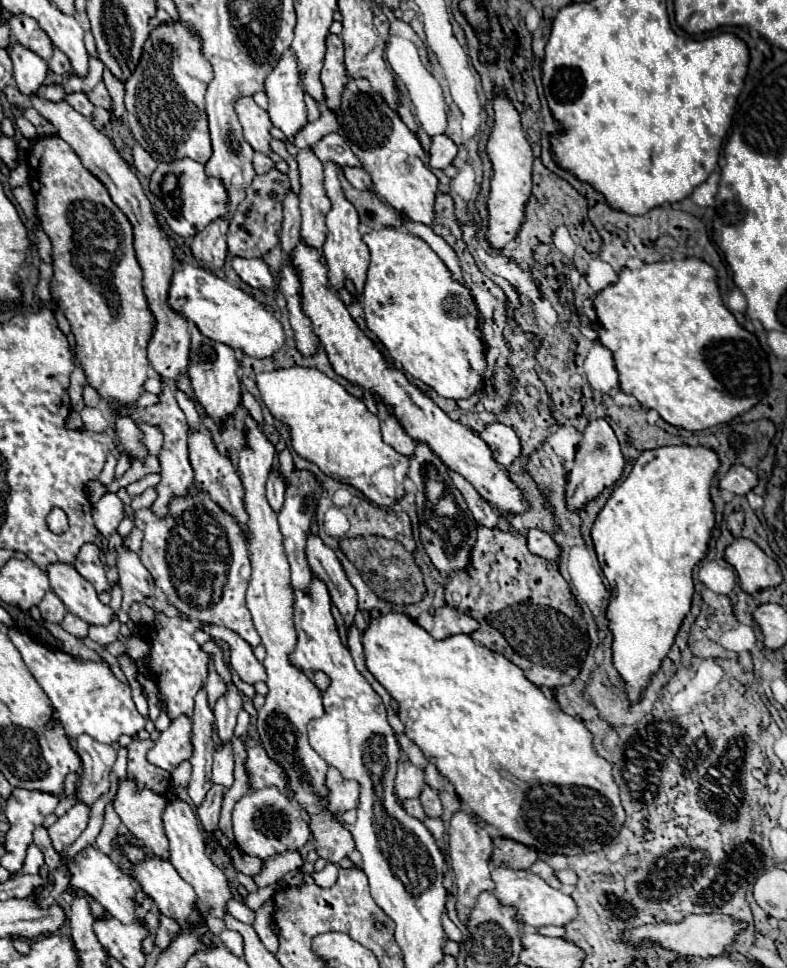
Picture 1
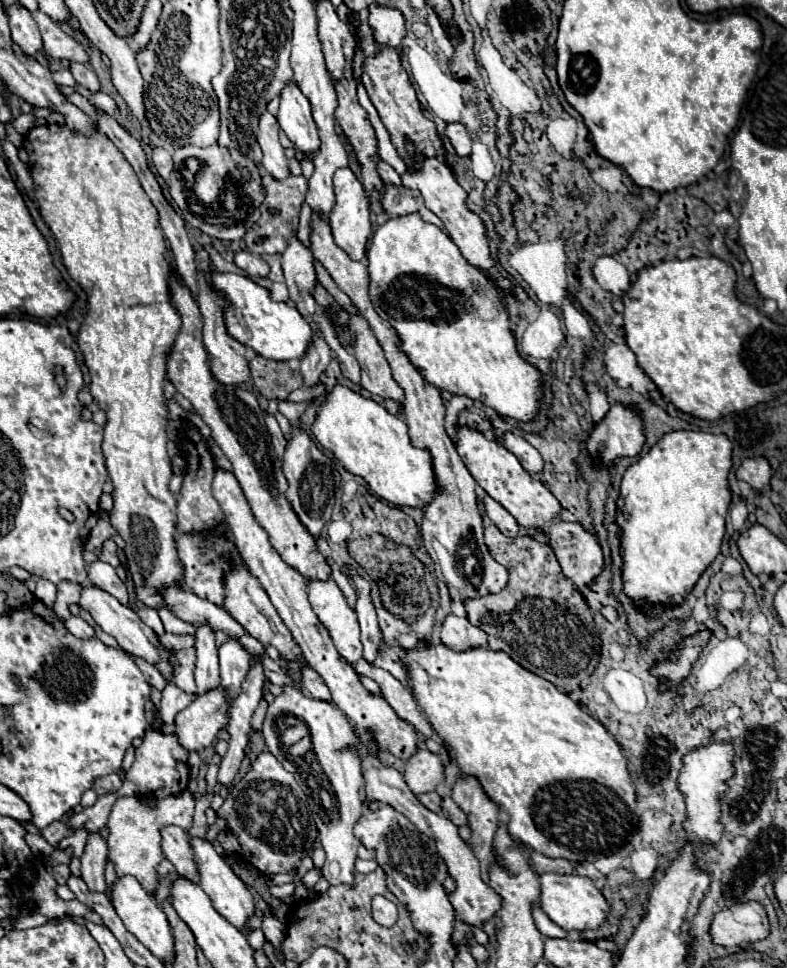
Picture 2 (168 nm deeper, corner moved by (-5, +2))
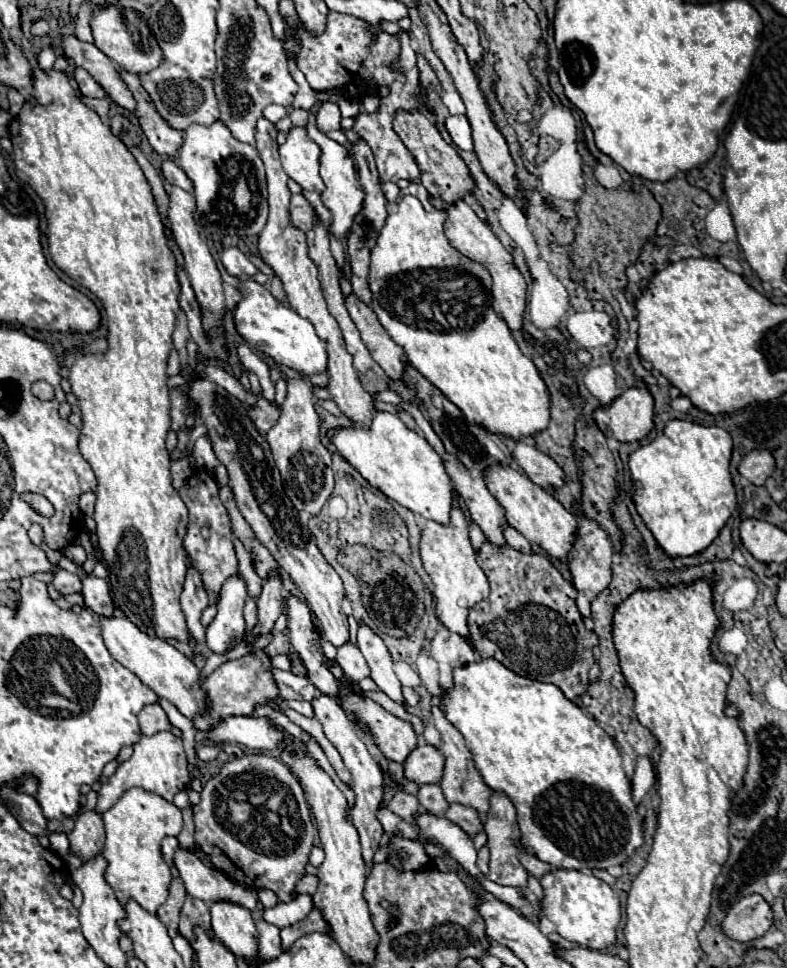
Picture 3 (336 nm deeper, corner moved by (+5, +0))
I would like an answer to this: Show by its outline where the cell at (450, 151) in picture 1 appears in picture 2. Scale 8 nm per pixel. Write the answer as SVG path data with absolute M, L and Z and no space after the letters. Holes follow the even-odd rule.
M450 123L446 127L446 137L452 141L458 155L470 155L472 151L472 139L462 123Z

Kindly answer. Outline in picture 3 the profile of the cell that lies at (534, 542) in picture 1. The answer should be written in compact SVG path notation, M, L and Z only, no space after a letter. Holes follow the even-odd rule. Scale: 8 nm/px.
M582 519L578 523L578 529L576 529L576 539L574 539L574 545L570 549L570 555L568 555L568 569L572 573L572 585L576 587L578 591L578 597L576 597L576 605L580 609L580 613L584 617L590 615L590 603L594 597L600 595L600 591L604 591L610 583L610 565L612 565L612 555L614 555L614 549L610 545L610 539L608 539L608 533L604 529L598 527L596 521L592 519Z

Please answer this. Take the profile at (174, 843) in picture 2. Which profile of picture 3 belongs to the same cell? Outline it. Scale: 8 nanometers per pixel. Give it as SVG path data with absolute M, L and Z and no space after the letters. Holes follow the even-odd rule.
M176 847L174 865L180 873L180 879L184 881L188 895L202 899L206 903L226 899L226 901L240 903L248 909L256 907L258 901L256 889L246 887L244 883L238 883L216 869L206 867L192 851L184 847Z

